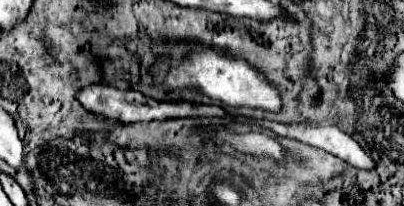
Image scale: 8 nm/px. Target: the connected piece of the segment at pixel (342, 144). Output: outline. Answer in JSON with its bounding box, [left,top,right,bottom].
[258,121,374,169]

